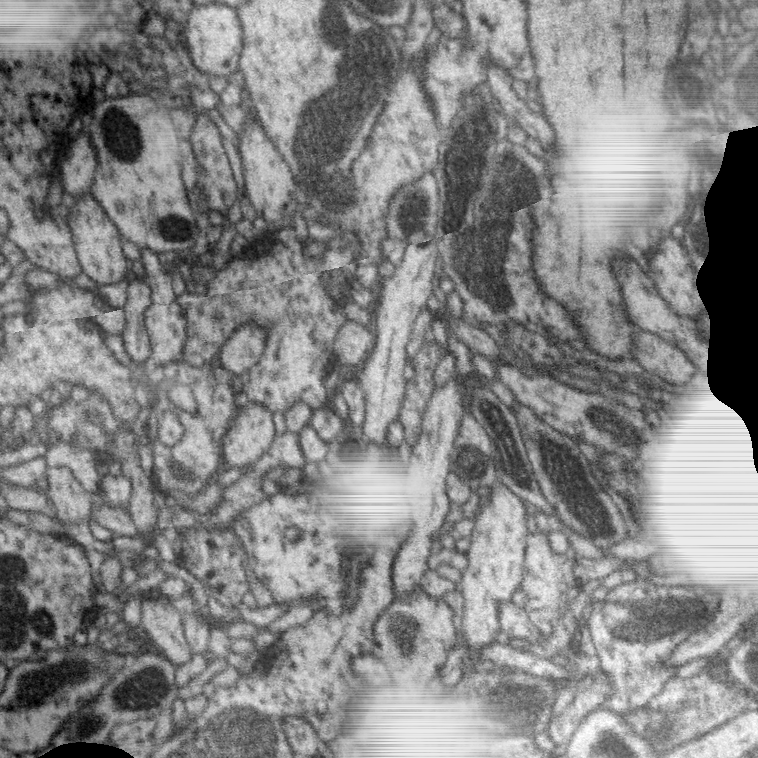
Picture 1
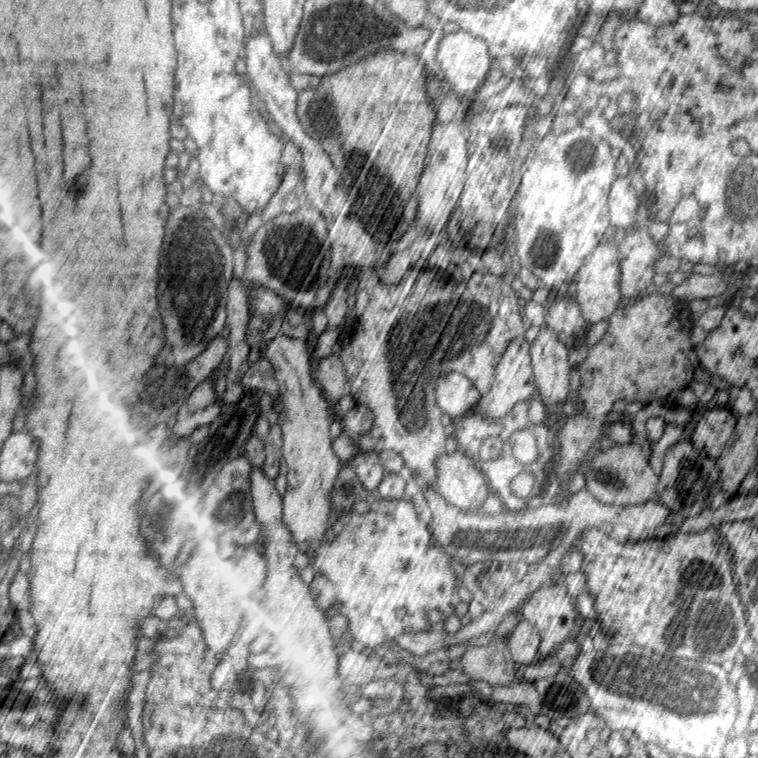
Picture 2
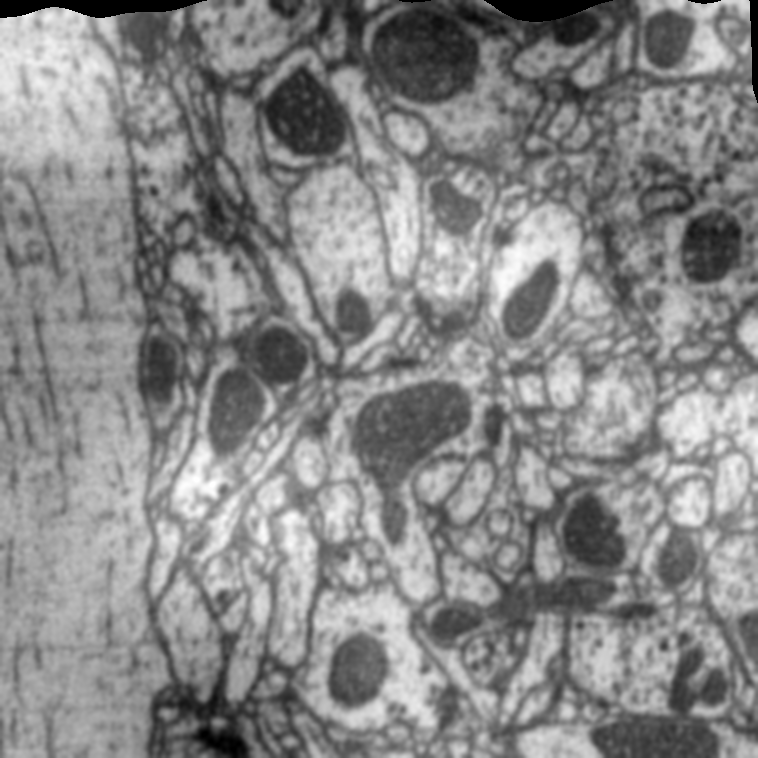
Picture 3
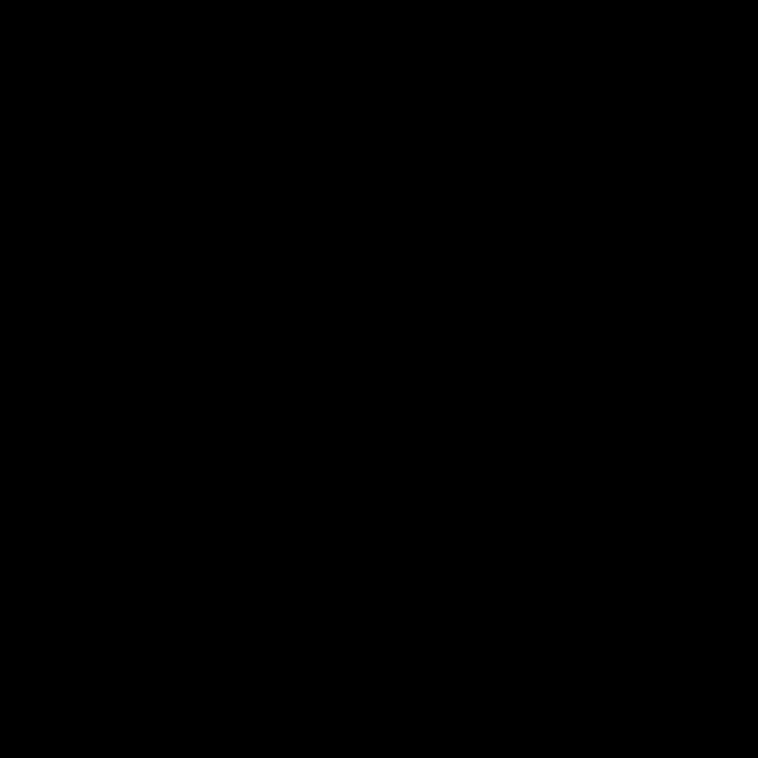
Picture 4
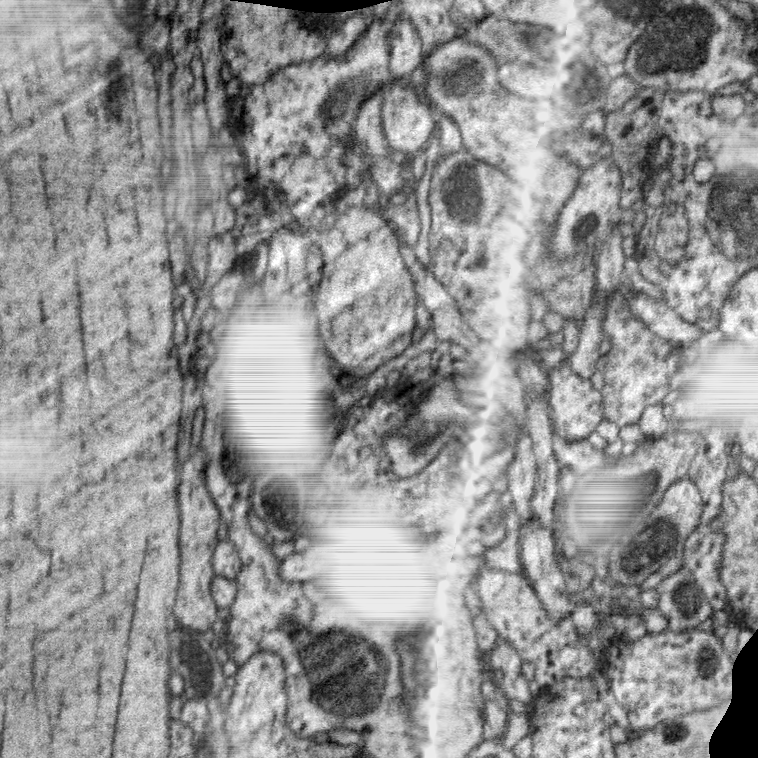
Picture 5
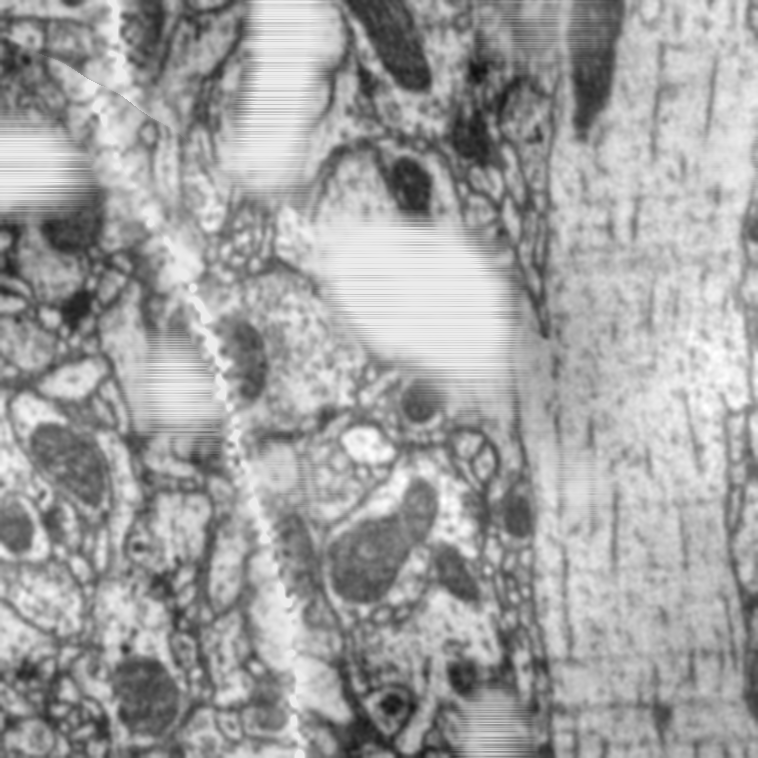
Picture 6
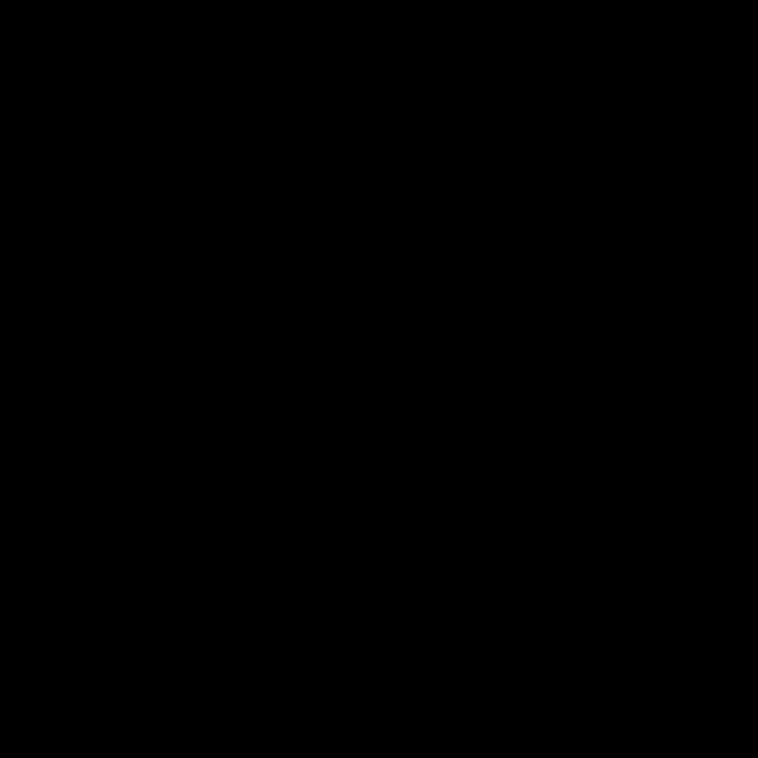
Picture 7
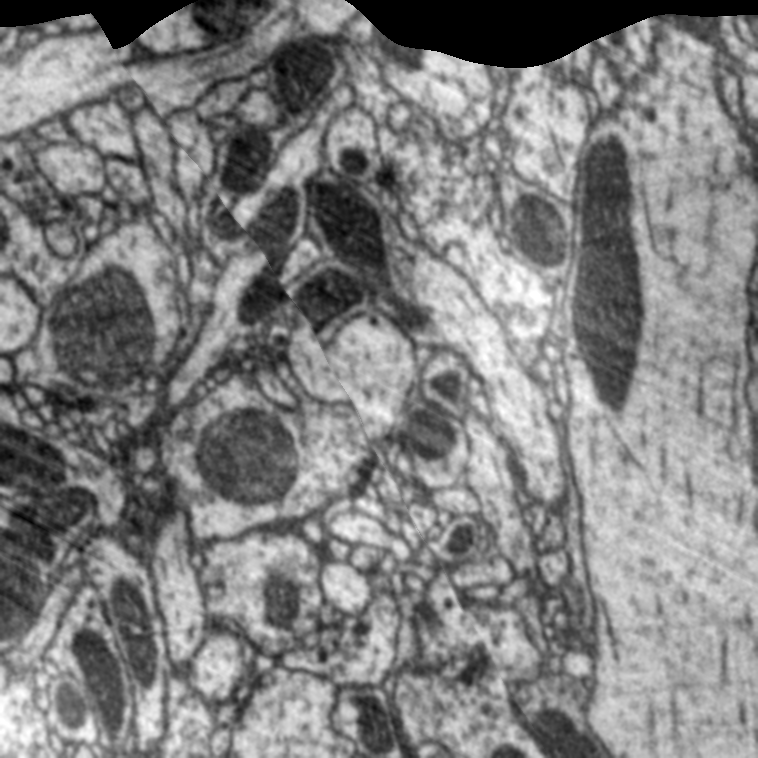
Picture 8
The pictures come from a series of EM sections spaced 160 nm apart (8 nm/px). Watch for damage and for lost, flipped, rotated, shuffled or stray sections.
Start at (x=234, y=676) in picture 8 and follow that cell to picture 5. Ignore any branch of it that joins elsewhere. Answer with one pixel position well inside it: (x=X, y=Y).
(x=511, y=605)

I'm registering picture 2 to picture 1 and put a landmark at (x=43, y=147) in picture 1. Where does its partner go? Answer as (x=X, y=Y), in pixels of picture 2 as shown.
(x=648, y=163)

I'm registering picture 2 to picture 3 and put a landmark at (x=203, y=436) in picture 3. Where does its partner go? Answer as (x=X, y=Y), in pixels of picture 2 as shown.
(x=231, y=336)

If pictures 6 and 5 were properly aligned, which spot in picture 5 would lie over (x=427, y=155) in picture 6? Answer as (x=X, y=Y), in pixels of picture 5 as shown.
(x=296, y=252)

